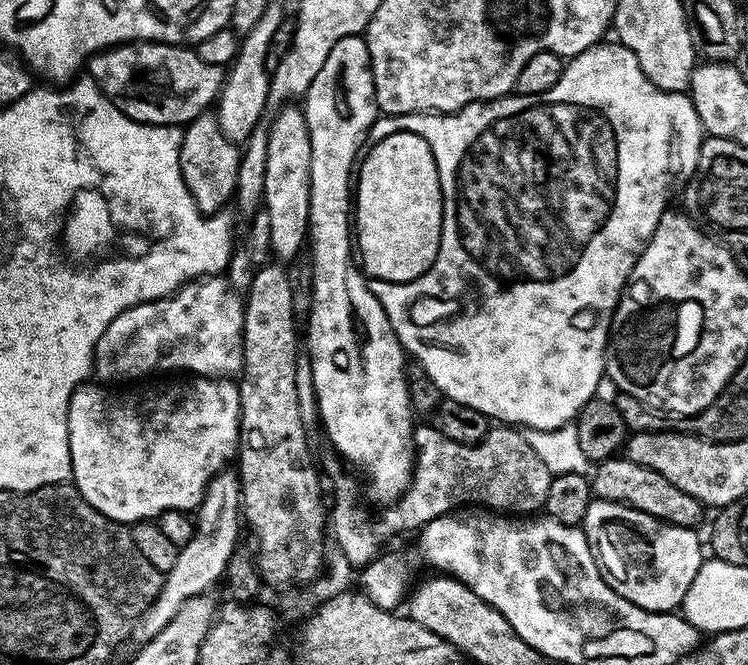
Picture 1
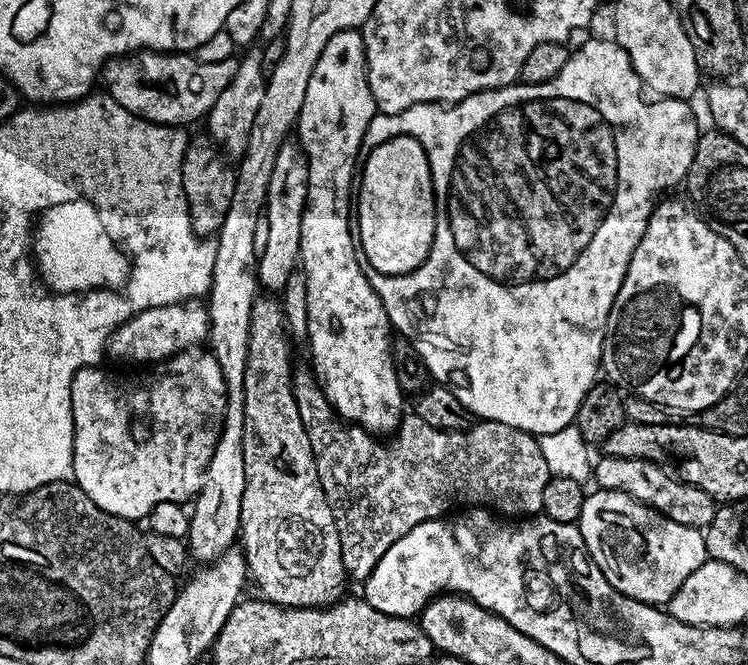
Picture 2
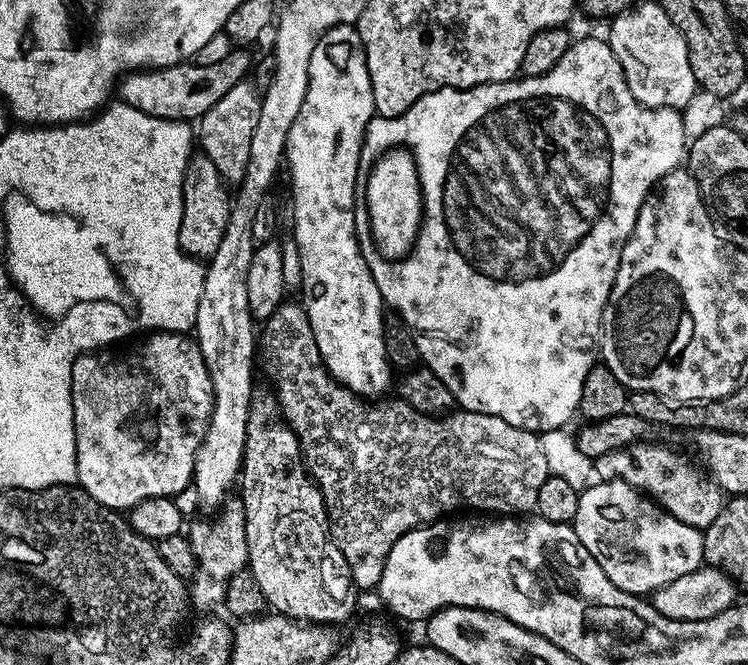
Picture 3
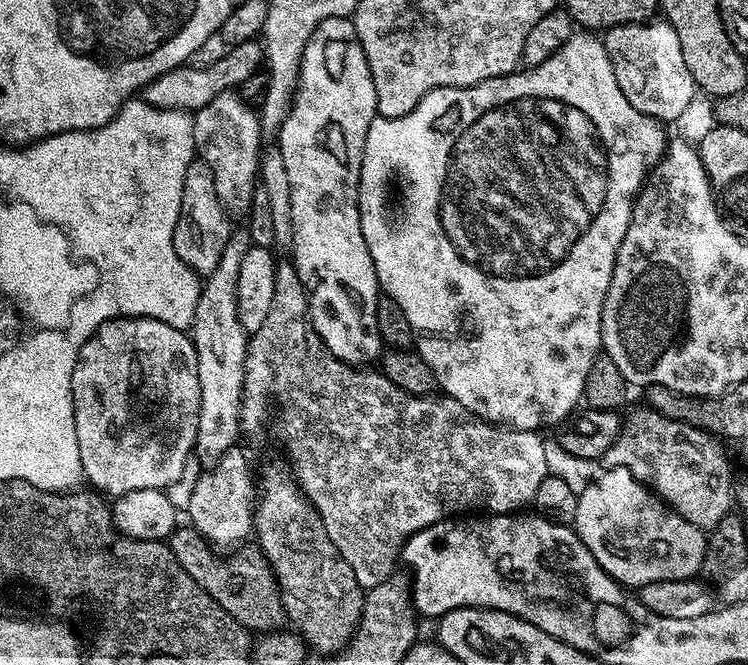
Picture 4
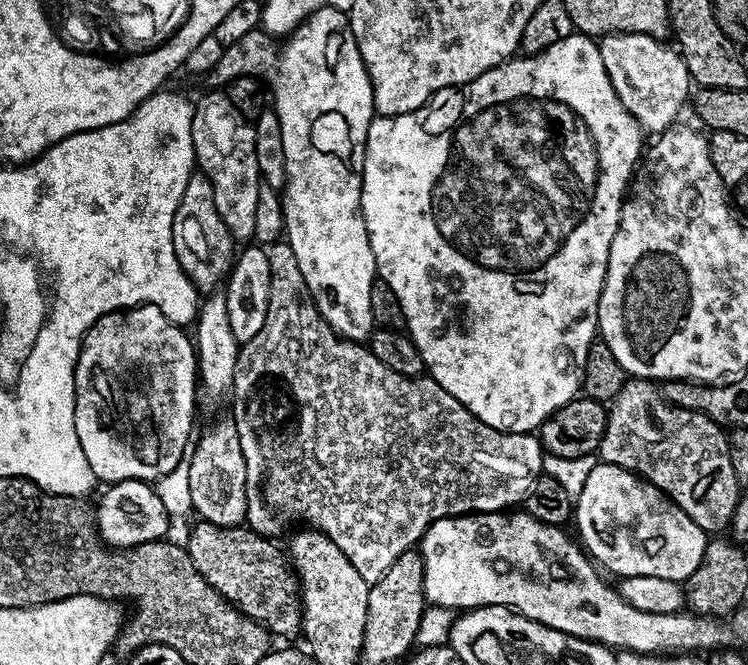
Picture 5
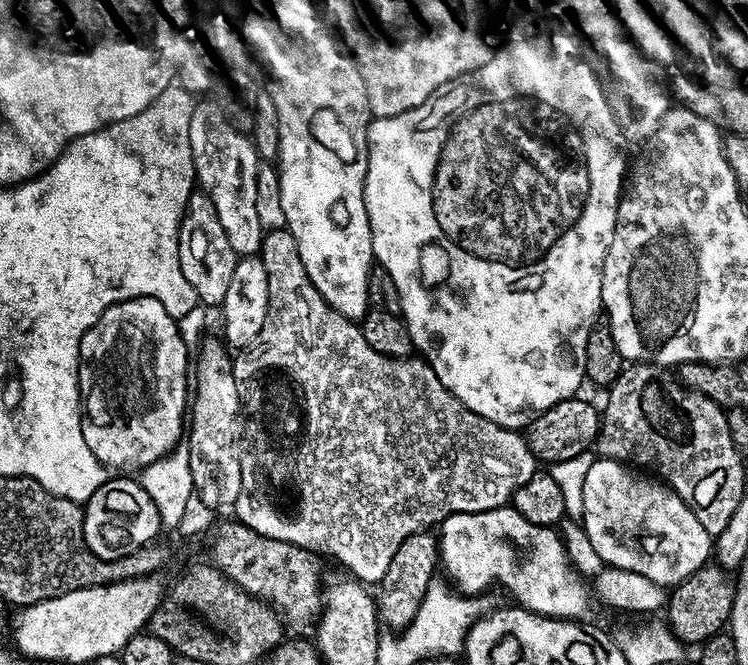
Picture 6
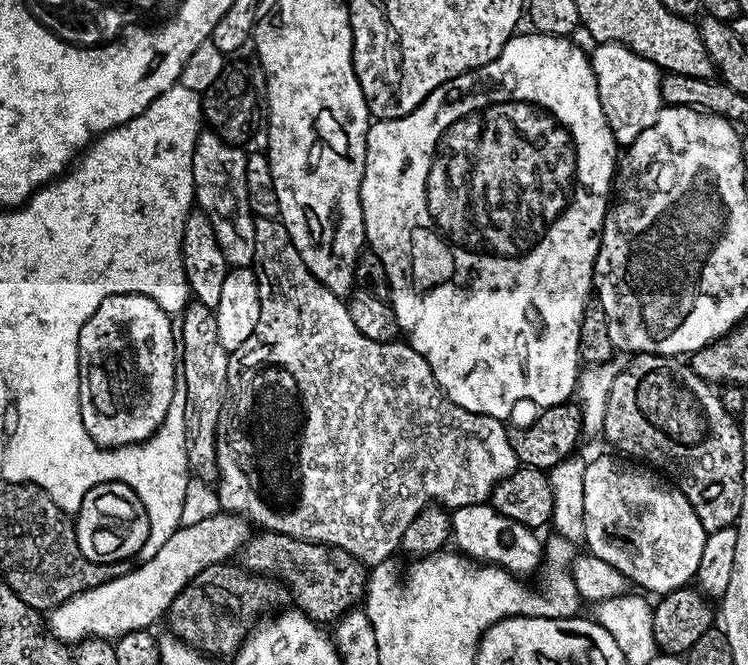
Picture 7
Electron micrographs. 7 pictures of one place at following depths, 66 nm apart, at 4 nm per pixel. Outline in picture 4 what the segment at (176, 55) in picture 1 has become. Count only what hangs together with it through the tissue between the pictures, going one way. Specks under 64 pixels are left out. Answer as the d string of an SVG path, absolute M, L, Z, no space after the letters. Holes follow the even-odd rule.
M247 40L233 44L226 54L222 54L222 58L218 58L218 62L214 62L214 66L181 66L154 78L154 82L143 88L142 99L155 108L182 108L185 112L195 113L197 108L206 106L206 102L218 98L218 94L239 89L250 74L259 71L263 62L263 45L259 41Z

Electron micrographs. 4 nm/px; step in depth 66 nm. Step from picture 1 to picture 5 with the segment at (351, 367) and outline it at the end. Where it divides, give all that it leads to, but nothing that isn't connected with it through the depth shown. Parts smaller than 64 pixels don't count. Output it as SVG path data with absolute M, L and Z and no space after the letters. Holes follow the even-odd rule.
M322 8L308 17L306 25L308 32L302 31L300 27L296 30L300 33L297 36L292 32L291 36L296 39L296 44L292 48L283 45L282 55L279 57L278 74L284 78L284 84L280 84L279 90L274 92L274 109L281 123L282 143L285 150L285 186L282 189L282 203L284 205L284 231L286 233L286 243L294 250L294 258L298 258L298 270L302 270L302 278L306 278L306 286L312 295L312 301L320 311L320 317L327 322L337 336L343 340L354 340L364 342L369 339L374 331L374 323L370 308L371 284L378 279L376 270L376 259L370 246L370 238L366 230L364 215L360 209L360 199L362 198L362 174L364 173L364 151L368 141L368 131L374 119L374 109L372 106L372 83L368 77L367 70L364 69L362 54L358 50L358 42L354 34L348 36L348 31L352 29L340 28L340 24L348 21L347 15L343 11L334 8Z

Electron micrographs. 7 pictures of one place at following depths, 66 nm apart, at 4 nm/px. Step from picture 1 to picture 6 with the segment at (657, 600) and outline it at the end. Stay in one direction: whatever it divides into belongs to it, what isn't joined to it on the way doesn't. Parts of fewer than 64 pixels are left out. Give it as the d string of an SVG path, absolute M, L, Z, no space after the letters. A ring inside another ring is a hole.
M593 459L582 486L584 532L605 565L634 570L650 582L675 586L709 563L714 538L702 530L694 510L674 489L651 475L631 470L636 471L619 460Z

